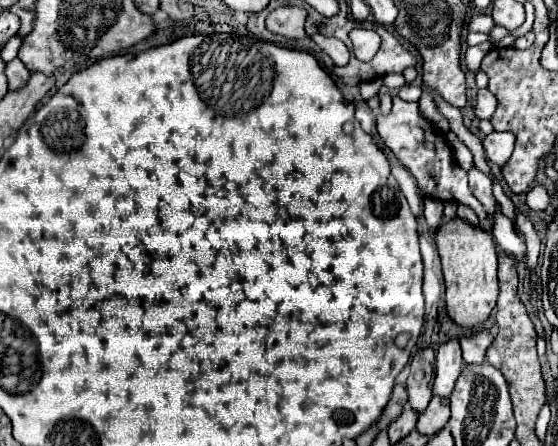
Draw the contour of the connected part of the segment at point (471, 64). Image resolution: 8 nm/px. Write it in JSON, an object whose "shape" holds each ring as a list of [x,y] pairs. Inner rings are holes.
{"shape":[[[486,41],[486,43],[480,43],[480,45],[476,45],[476,47],[468,47],[468,51],[466,51],[466,69],[476,75],[476,73],[480,71],[480,63],[482,63],[484,55],[486,55],[490,49],[492,49],[492,47],[490,47],[488,41]]]}

